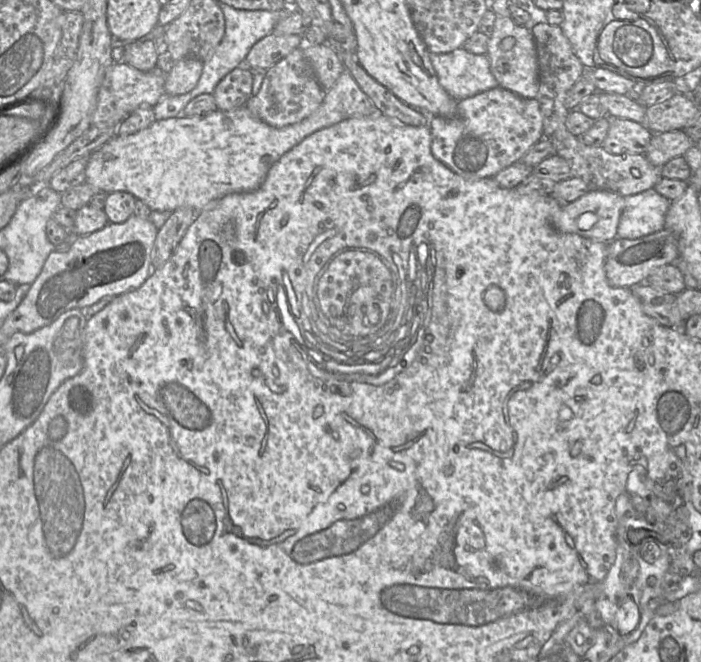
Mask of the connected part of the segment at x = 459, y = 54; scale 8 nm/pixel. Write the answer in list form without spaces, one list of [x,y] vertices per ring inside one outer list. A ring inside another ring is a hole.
[[[461,47],[448,53],[430,53],[429,57],[439,84],[457,101],[499,86],[490,71],[490,63],[486,54],[473,54]]]

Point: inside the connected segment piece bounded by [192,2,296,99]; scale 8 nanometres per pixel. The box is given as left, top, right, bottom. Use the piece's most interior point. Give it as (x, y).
(243, 28)

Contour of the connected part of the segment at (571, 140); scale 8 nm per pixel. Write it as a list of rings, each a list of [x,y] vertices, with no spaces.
[[[537,19],[530,24],[535,40],[539,89],[535,97],[543,117],[543,134],[554,147],[554,153],[567,160],[573,177],[582,179],[591,191],[605,190],[621,195],[635,195],[653,188],[663,177],[662,167],[651,164],[644,154],[610,154],[601,146],[588,146],[570,133],[565,125],[569,110],[564,101],[570,88],[582,76],[585,66],[575,55],[560,26]]]

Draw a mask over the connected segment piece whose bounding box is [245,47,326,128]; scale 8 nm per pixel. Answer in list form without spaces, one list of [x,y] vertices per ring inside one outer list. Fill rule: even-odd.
[[[302,47],[294,49],[263,73],[264,78],[258,93],[247,100],[245,107],[255,118],[271,127],[283,128],[304,120],[315,112],[324,100],[326,90],[318,82]]]

